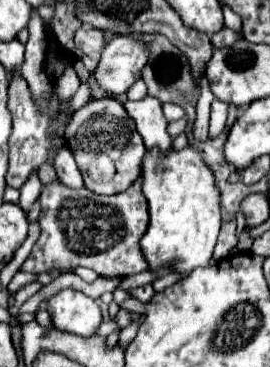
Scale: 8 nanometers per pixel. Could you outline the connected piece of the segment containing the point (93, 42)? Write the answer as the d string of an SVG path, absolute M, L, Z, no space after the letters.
M81 27L75 33L75 45L89 57L97 57L101 55L103 47L105 47L105 33L95 29L95 27Z

